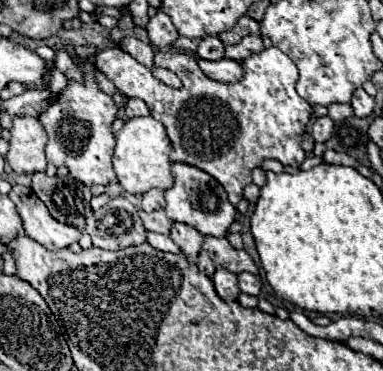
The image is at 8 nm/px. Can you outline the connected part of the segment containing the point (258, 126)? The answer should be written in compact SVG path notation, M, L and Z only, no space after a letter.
M108 48L96 54L94 58L96 68L118 88L120 94L128 98L140 98L146 102L150 114L164 124L168 138L170 138L170 160L172 162L184 162L192 164L204 172L208 172L212 178L216 178L226 194L230 204L238 204L242 200L242 190L248 182L252 182L252 170L260 166L268 158L280 160L284 166L300 166L306 158L304 150L300 148L300 138L306 128L306 122L312 116L312 106L296 94L296 80L298 80L298 68L296 64L278 48L262 50L254 56L248 56L242 62L244 76L242 80L234 84L222 84L216 80L210 80L200 68L194 56L188 54L170 54L170 52L156 52L154 66L156 68L168 68L176 72L176 76L182 80L182 88L174 90L162 82L158 82L152 72L136 62L128 52L120 48Z

